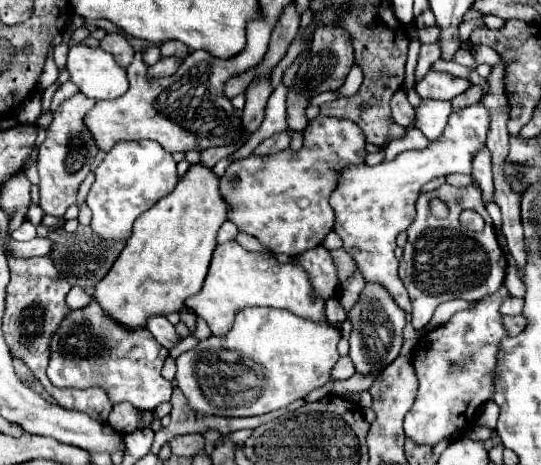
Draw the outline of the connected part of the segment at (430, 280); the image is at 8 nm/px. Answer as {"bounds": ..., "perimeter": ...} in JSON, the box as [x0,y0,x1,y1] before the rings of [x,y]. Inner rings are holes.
{"bounds":[400,184,506,330],"perimeter":[[[442,184],[440,188],[426,192],[416,202],[416,218],[414,224],[408,228],[408,242],[406,252],[400,260],[400,280],[404,282],[410,300],[412,300],[412,326],[416,330],[424,328],[436,306],[448,302],[452,298],[462,298],[468,302],[478,302],[490,294],[494,294],[506,276],[506,256],[496,240],[496,232],[492,228],[492,220],[484,210],[484,202],[480,198],[478,188],[454,188],[450,184]],[[462,198],[462,202],[456,202]],[[442,200],[448,206],[446,218],[436,218],[430,212],[430,202]],[[462,210],[478,212],[486,226],[482,232],[464,230],[458,222]]]}

